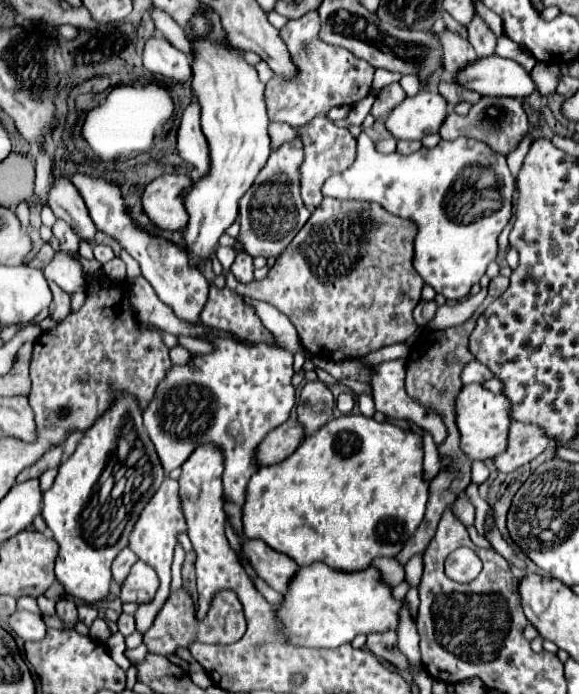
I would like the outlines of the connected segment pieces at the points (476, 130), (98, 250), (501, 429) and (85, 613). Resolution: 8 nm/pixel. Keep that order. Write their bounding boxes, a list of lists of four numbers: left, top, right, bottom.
[[440,96,528,154],[94,244,114,264],[456,384,512,460],[78,604,98,626]]

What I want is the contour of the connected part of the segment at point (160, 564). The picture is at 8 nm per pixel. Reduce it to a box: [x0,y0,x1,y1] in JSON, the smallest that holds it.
[128,478,186,634]

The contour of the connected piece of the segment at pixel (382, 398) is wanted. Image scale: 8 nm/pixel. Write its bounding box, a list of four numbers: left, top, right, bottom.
[370,358,446,446]

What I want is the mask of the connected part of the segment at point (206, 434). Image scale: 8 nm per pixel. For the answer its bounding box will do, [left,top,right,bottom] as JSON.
[144,338,296,594]

